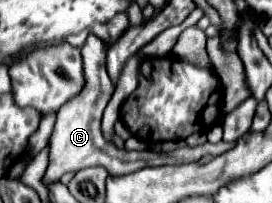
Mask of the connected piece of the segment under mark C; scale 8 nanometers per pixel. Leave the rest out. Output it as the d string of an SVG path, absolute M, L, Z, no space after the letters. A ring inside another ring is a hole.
M94 34L88 36L84 48L82 48L82 58L84 58L84 76L86 76L86 86L82 90L82 94L78 94L78 98L72 98L66 106L62 106L62 110L56 116L56 124L54 124L54 132L50 136L50 154L48 154L48 168L46 174L42 178L42 182L46 186L54 184L60 180L62 174L70 172L70 170L82 170L88 166L104 166L110 174L130 174L136 170L142 170L146 166L164 166L164 164L188 164L188 162L198 162L202 156L212 154L224 154L226 150L230 150L230 146L234 144L226 144L226 142L218 142L218 144L202 144L196 148L178 148L172 152L128 152L128 150L120 150L114 144L108 144L102 138L100 132L100 120L102 120L102 112L114 92L114 86L106 74L106 46L102 44L102 40L98 40Z

